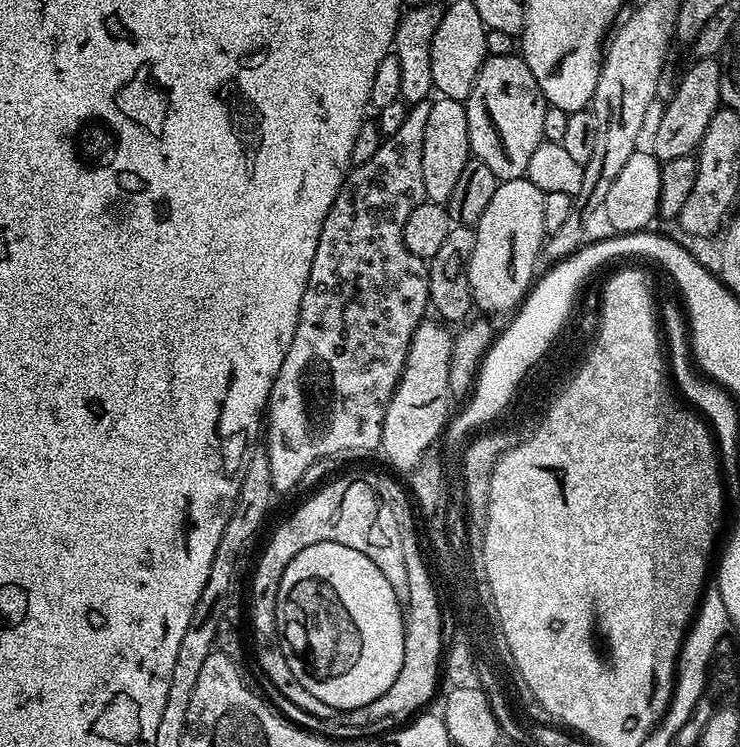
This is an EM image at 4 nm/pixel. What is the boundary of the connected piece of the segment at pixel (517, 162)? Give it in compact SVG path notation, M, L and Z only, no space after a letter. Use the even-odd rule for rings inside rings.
M523 55L488 56L464 105L470 130L471 155L494 170L497 181L518 180L527 173L530 157L543 144L542 122L549 103L530 74Z

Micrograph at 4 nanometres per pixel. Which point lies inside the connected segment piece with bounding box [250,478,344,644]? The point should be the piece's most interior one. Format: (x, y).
(311, 522)

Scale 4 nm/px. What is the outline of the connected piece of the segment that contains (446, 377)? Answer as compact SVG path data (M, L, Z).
M425 319L424 323L416 328L412 335L412 341L408 347L406 366L400 375L400 381L392 392L390 402L386 406L386 418L382 422L382 438L379 451L384 452L388 464L405 474L411 473L414 468L429 455L428 447L445 435L445 428L450 423L450 411L448 407L454 403L454 397L450 390L450 354L452 353L453 333L447 332L443 323L435 319Z

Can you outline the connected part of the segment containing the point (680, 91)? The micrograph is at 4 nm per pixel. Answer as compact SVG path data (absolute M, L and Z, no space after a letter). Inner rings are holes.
M697 59L684 72L672 101L664 108L660 121L656 124L656 133L652 136L650 151L657 160L673 160L693 155L699 149L702 138L706 134L706 126L710 126L710 118L714 118L716 109L721 107L720 98L720 61Z

